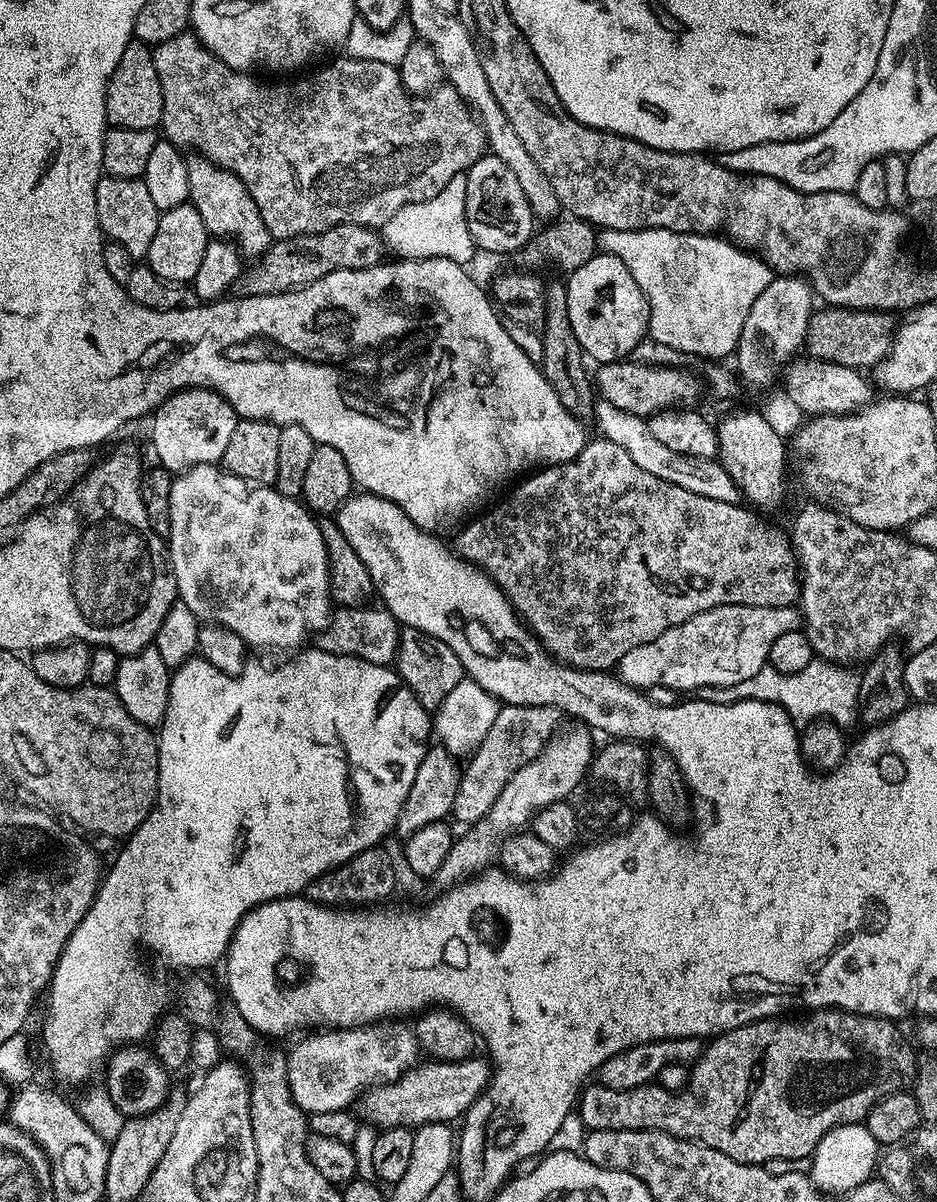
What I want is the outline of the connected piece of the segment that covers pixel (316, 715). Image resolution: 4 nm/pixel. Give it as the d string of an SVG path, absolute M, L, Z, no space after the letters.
M312 646L309 652L300 650L295 653L293 660L288 660L285 664L280 664L277 668L253 668L248 666L240 676L228 676L222 670L218 670L211 665L210 662L203 658L189 658L171 673L168 682L168 701L166 702L166 714L162 723L159 725L158 739L156 740L156 758L154 761L154 780L156 776L156 805L148 812L148 817L137 826L132 832L132 837L125 842L120 848L120 853L116 856L116 868L112 868L108 873L103 873L102 888L108 892L107 895L112 898L119 897L121 901L133 904L140 911L140 920L144 924L152 924L152 932L150 936L153 944L159 945L166 950L171 960L176 966L182 968L191 968L192 966L204 967L207 960L216 957L216 952L222 951L226 942L232 942L232 936L236 933L236 928L240 924L241 918L251 910L257 908L260 904L265 904L271 900L283 900L285 896L295 896L303 893L307 889L308 883L318 879L319 876L325 876L338 865L346 863L350 858L357 856L359 852L364 852L367 848L375 848L381 843L387 832L393 829L396 818L403 802L406 800L408 792L410 792L411 783L414 782L414 776L418 771L418 766L424 758L426 745L428 740L428 720L430 724L430 712L425 708L420 700L413 694L407 686L404 685L400 675L397 674L395 667L389 666L387 663L371 664L363 661L362 658L340 655L338 652L324 652L317 646Z

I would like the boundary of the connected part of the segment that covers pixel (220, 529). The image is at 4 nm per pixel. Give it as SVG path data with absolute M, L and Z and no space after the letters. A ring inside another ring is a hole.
M214 464L188 468L172 481L166 548L174 550L166 550L166 554L174 554L174 559L170 561L170 575L176 580L176 586L182 586L178 593L179 603L186 605L197 621L232 631L244 640L249 649L299 649L303 645L300 643L308 636L308 628L312 634L319 634L329 627L330 594L327 588L331 574L326 542L320 533L317 517L299 499L284 496L272 486L266 486L266 514L254 514L260 512L256 494L254 498L244 498L240 492L236 494L236 484L237 476ZM220 560L244 560L244 574L238 576L238 580L232 576L230 590L226 590L228 586L224 584L224 572L220 580Z

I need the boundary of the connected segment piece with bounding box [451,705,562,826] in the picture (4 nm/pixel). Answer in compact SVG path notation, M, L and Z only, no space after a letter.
M550 705L501 707L494 724L486 733L486 738L482 739L467 761L469 764L459 773L459 784L455 788L451 815L457 816L464 826L477 824L488 813L490 806L498 802L498 794L502 794L506 782L510 782L510 778L514 778L514 774L522 770L522 766L532 763L545 751L549 743L548 735L555 730L560 719L561 711Z

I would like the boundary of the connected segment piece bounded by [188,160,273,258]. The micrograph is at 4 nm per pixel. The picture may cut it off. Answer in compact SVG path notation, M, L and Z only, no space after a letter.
M200 160L198 164L194 162L189 165L188 177L190 178L188 199L198 210L198 214L202 214L202 222L209 237L223 238L231 242L245 257L246 255L263 257L273 243L273 238L266 230L266 222L262 222L254 198L250 198L250 194L245 191L244 185L236 179L236 176L215 163Z

